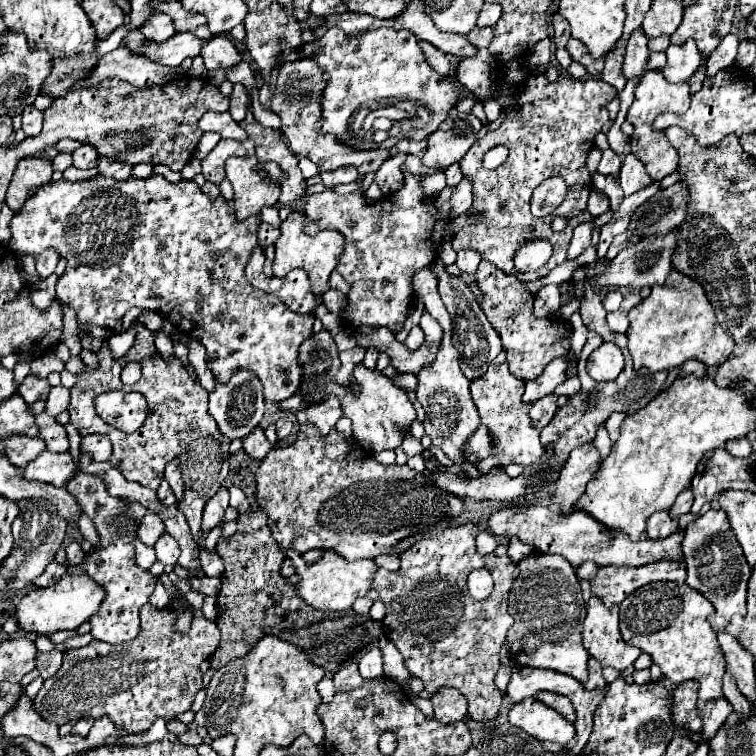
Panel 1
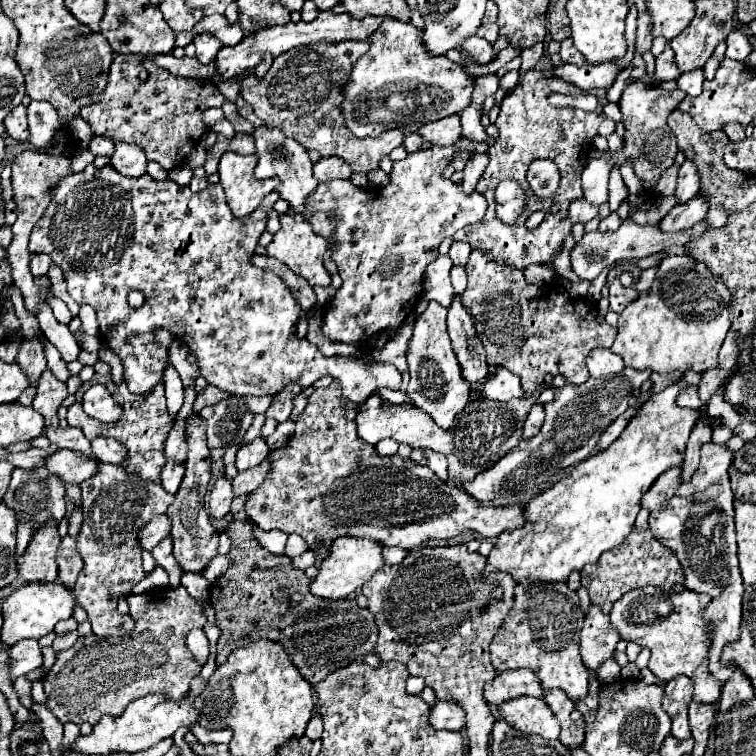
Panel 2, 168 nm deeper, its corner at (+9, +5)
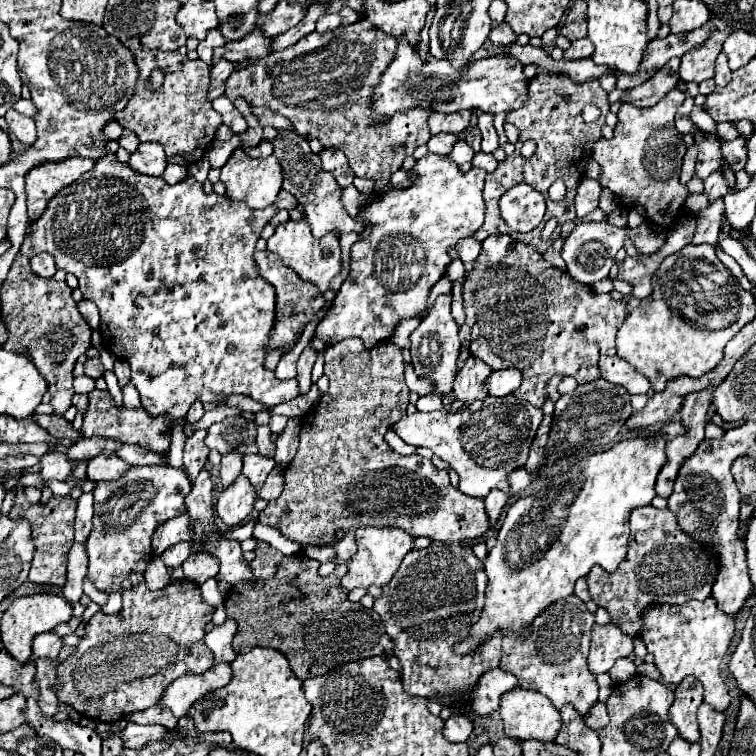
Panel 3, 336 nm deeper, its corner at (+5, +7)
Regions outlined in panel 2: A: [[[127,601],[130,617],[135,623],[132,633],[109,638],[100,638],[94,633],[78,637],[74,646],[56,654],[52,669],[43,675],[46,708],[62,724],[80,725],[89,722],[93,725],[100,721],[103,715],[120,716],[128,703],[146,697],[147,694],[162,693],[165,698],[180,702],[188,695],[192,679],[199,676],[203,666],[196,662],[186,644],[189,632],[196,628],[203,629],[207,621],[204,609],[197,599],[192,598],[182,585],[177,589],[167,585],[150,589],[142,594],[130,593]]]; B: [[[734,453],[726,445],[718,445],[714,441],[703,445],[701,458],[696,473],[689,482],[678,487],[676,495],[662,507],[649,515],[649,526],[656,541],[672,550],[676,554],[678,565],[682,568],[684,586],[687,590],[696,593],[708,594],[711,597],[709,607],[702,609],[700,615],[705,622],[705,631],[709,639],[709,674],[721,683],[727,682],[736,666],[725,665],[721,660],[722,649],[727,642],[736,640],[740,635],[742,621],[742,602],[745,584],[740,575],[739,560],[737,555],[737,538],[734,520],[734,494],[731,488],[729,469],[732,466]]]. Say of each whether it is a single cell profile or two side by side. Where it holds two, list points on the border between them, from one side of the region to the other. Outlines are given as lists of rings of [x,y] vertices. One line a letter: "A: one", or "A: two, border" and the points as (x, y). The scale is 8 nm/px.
A: one
B: one

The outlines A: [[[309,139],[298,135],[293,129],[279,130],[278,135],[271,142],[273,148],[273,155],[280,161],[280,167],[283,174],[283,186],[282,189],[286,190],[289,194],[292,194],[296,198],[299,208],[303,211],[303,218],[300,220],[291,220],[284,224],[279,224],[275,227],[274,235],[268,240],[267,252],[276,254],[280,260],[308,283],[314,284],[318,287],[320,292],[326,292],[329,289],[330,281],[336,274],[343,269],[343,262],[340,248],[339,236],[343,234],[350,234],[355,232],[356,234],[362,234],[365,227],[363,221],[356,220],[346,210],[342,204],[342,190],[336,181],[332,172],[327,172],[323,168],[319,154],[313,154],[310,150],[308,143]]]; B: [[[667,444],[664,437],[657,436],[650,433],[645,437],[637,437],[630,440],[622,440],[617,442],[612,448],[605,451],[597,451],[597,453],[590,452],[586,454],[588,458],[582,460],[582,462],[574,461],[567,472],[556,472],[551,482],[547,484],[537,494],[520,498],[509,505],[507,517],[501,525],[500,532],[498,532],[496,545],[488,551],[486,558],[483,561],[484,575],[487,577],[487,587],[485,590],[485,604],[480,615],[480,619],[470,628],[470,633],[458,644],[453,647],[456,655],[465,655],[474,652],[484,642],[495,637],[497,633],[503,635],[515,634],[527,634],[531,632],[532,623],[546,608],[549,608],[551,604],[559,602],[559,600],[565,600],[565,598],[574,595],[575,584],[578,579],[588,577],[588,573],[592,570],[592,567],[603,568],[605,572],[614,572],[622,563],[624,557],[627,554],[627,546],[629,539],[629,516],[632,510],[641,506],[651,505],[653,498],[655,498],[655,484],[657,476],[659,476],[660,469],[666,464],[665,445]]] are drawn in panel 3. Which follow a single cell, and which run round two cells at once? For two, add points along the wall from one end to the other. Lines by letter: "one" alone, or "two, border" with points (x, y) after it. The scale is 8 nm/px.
A: two, border (303, 216), (315, 237), (320, 238), (330, 232), (338, 236)
B: one

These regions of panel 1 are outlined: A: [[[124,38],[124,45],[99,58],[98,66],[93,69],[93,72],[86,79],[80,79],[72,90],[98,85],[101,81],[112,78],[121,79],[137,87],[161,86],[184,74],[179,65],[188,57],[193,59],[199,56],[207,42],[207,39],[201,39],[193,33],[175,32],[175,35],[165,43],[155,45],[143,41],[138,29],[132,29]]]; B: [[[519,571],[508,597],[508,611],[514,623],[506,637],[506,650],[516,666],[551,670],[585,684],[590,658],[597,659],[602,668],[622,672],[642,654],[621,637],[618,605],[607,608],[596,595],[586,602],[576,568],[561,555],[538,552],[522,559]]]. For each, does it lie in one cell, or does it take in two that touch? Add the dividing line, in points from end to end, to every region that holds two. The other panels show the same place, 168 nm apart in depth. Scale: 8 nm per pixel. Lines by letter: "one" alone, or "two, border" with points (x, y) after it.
A: two, border (123, 45), (161, 64), (178, 66)
B: two, border (586, 602), (581, 643), (590, 657)

